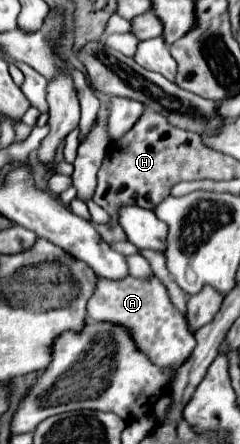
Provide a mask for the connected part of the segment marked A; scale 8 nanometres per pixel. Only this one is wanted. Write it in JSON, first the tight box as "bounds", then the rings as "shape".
{"bounds":[86,277,196,367],"shape":[[[96,277],[96,289],[86,305],[88,317],[92,321],[112,321],[120,323],[132,331],[136,345],[148,353],[152,363],[160,367],[180,367],[184,359],[196,347],[196,341],[186,325],[186,317],[180,311],[174,311],[174,305],[168,299],[166,287],[156,277],[124,277],[118,281]]]}

